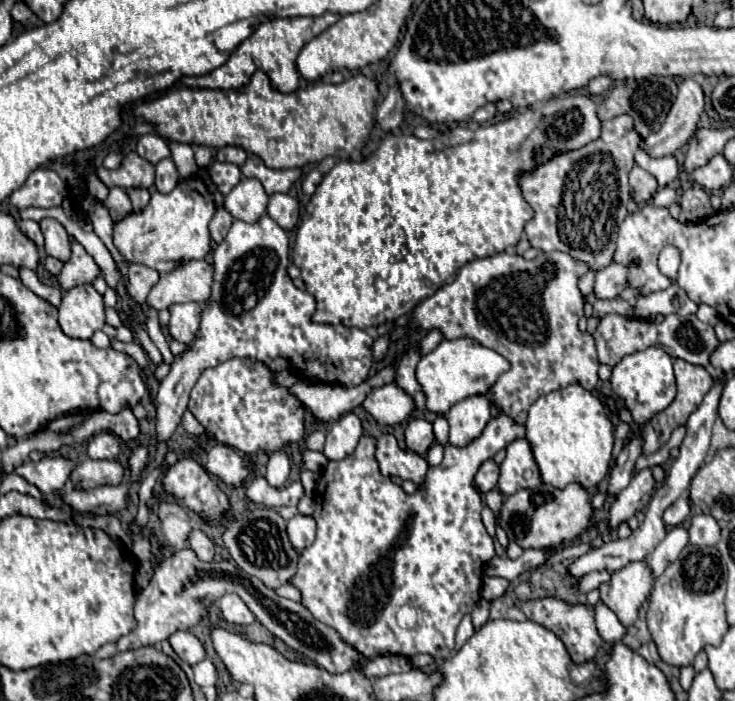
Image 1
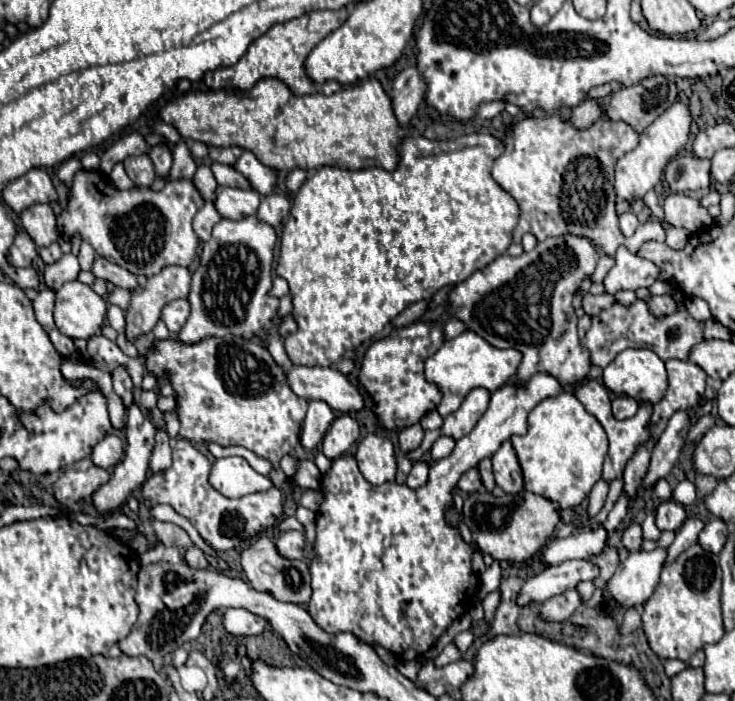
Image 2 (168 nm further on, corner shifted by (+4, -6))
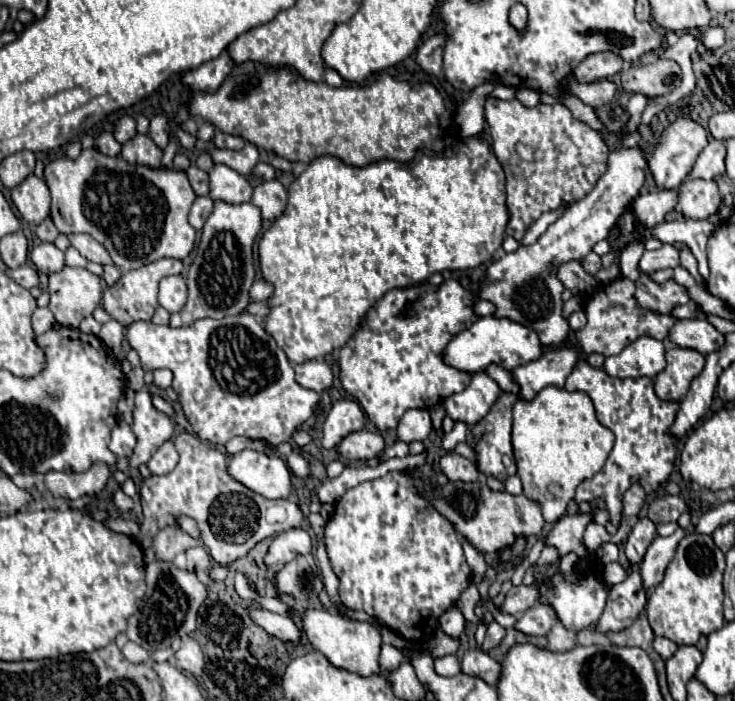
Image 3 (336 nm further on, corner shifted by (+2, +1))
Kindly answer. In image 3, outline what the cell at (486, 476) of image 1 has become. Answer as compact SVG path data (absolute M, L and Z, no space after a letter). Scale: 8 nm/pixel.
M447 453L441 459L441 471L451 481L477 481L479 479L479 471L477 471L475 463L457 453Z

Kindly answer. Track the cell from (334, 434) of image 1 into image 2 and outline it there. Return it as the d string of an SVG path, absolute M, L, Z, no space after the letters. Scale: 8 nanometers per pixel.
M339 414L333 424L329 426L323 444L321 444L321 452L329 458L335 460L339 458L343 452L347 452L355 442L359 440L359 424L353 416L349 414Z

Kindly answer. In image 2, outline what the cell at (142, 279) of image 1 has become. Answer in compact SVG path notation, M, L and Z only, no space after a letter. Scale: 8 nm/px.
M95 256L91 272L93 272L93 276L103 278L103 280L115 284L115 286L125 288L125 290L131 290L131 288L135 288L139 284L137 278L129 270L125 270L125 268L117 266L117 264L109 262L109 260L105 260L103 256Z

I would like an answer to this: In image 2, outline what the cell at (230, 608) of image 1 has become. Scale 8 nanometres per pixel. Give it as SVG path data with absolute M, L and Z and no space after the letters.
M227 608L223 624L233 636L257 636L267 626L267 620L243 608Z

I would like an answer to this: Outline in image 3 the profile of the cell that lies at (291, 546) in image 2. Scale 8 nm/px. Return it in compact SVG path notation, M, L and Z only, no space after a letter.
M289 529L279 535L275 535L271 549L267 553L267 571L275 567L281 567L281 563L287 563L299 553L309 553L312 550L312 539L304 529Z

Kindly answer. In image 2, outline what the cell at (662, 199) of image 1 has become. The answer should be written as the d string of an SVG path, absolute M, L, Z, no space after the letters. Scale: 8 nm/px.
M669 194L663 202L663 210L665 222L677 228L687 228L689 232L699 232L713 224L713 218L709 216L707 208L701 206L697 198L685 194Z

